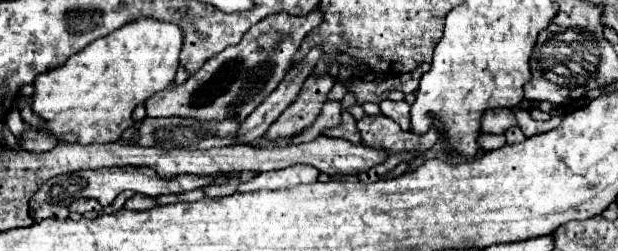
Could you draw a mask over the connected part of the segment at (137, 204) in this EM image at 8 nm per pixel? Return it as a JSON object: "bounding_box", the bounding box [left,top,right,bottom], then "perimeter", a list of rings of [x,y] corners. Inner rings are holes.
{"bounding_box":[126,195,158,211],"perimeter":[[[134,195],[134,197],[130,197],[128,201],[126,201],[126,209],[132,209],[132,211],[146,211],[146,209],[152,209],[152,207],[156,207],[158,203],[156,203],[156,199],[154,197],[148,197],[148,195]]]}

